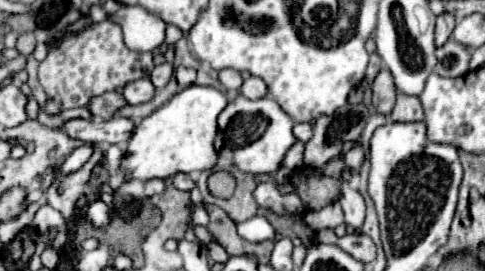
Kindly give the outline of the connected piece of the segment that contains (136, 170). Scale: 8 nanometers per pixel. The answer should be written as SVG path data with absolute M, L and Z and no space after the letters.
M188 86L168 100L154 114L144 118L128 144L128 154L122 160L122 168L128 178L150 180L168 178L178 172L202 172L212 170L218 160L214 150L214 138L218 132L218 114L226 108L228 98L212 86Z

